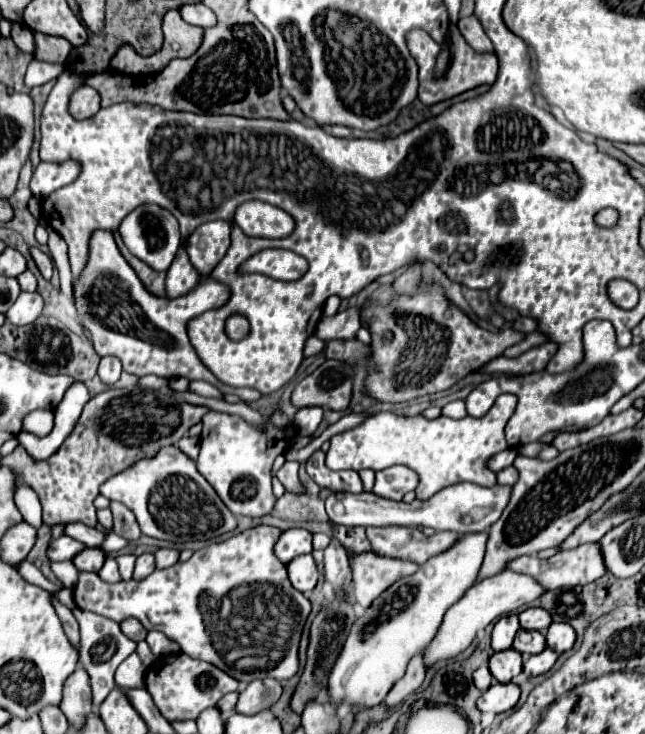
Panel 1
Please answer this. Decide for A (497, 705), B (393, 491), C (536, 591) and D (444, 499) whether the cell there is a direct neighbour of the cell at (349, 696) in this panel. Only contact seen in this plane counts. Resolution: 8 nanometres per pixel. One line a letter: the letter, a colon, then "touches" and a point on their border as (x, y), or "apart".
A: apart
B: apart
C: touches (444, 615)
D: touches (474, 532)

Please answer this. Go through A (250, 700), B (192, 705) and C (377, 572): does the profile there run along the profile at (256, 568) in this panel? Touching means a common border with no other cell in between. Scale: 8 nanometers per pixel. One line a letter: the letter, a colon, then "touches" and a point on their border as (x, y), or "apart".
A: touches (262, 678)
B: touches (214, 666)
C: apart

